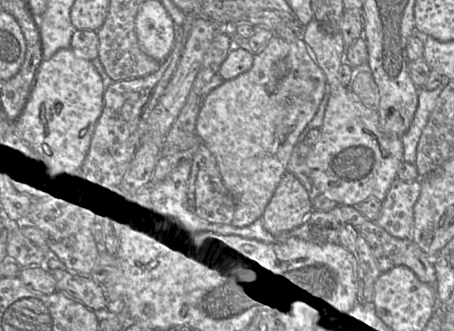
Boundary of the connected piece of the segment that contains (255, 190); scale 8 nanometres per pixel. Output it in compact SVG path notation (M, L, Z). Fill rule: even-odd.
M272 37L260 53L253 55L253 65L249 71L232 80L224 80L203 97L195 131L215 158L222 183L234 201L232 229L243 230L261 218L287 171L290 156L301 133L314 118L326 93L326 78L306 44L302 40L285 42Z

